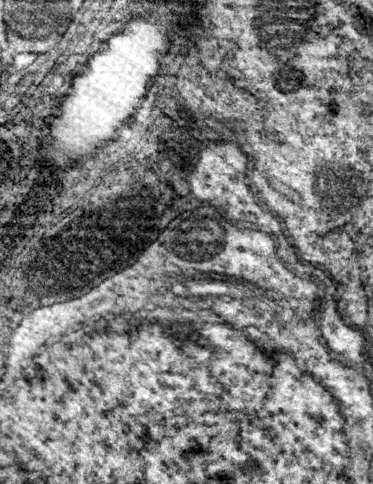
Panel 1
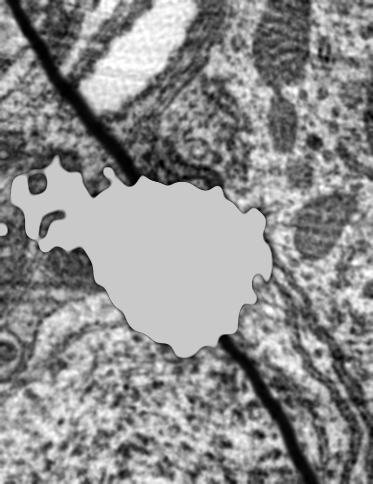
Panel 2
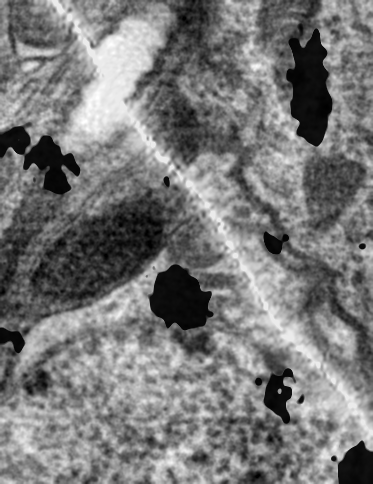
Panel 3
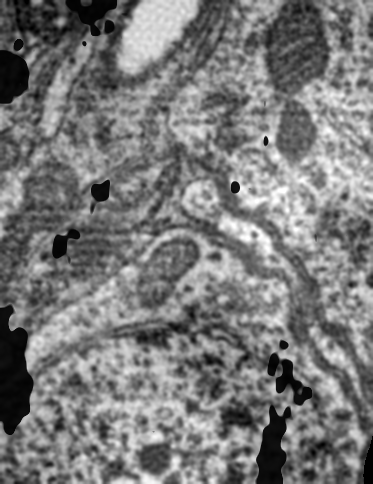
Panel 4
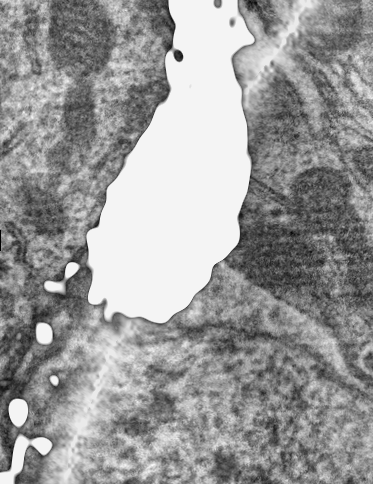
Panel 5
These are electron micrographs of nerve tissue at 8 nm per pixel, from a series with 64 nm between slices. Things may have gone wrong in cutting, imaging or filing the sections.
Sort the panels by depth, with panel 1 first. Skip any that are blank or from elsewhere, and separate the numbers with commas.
1, 3, 2, 5, 4

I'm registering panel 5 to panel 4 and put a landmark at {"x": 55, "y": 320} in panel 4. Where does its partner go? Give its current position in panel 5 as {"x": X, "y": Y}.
{"x": 309, "y": 324}

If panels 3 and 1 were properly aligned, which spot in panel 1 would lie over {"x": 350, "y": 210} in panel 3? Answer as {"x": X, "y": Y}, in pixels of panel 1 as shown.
{"x": 358, "y": 221}

